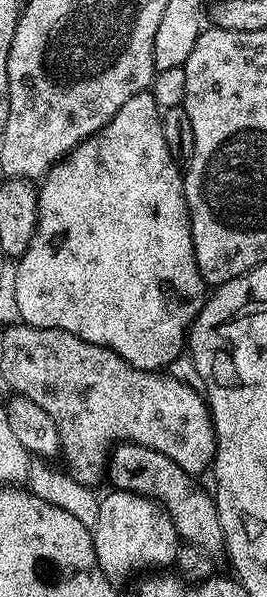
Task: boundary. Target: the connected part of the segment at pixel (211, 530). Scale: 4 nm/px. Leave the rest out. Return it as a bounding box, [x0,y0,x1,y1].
[105,442,224,556]

